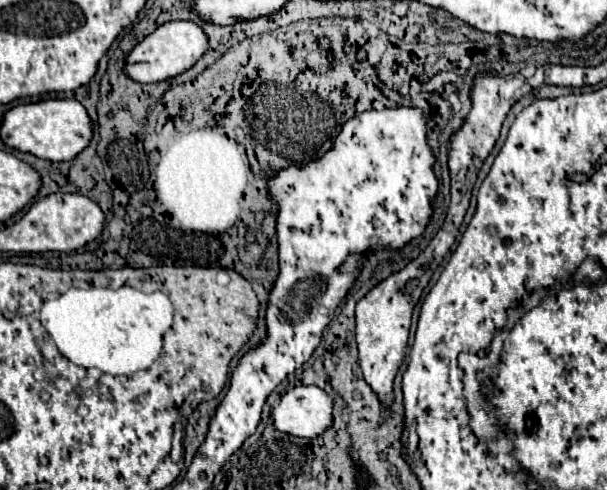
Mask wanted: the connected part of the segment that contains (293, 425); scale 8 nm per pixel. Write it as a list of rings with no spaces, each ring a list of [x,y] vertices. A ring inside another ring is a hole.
[[[296,386],[272,408],[272,424],[286,434],[314,438],[332,424],[332,400],[318,386]]]

